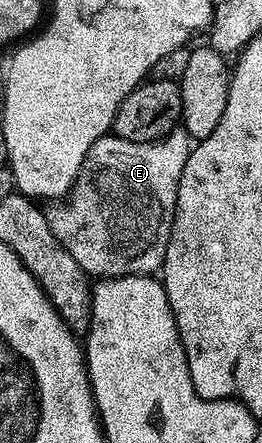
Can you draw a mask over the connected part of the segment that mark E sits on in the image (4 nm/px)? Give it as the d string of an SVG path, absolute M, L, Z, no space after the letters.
M176 132L158 142L131 142L125 138L105 136L89 148L70 193L63 200L49 205L52 207L47 207L46 213L54 236L93 279L135 274L152 276L163 267L176 215L178 184L182 180L182 168L186 168L189 149L189 139Z

